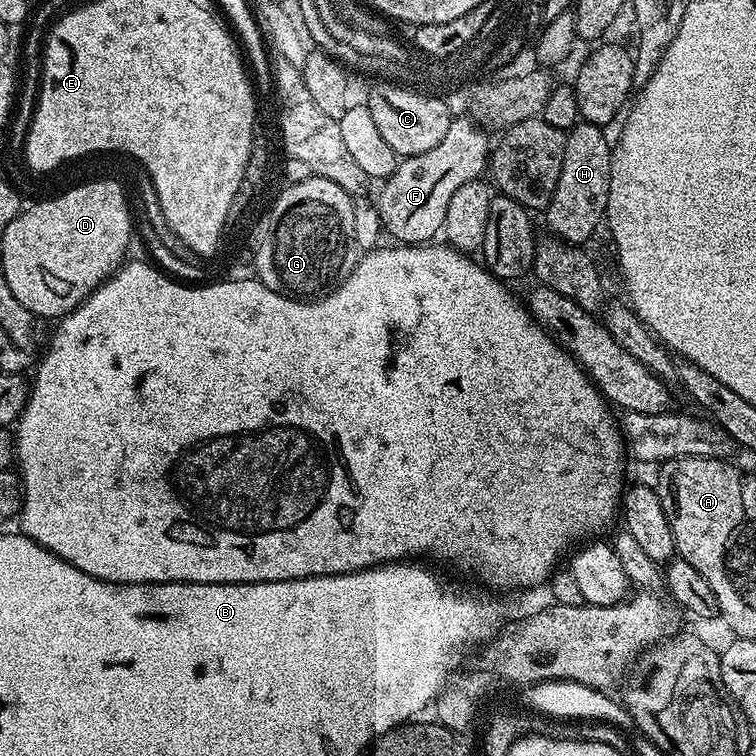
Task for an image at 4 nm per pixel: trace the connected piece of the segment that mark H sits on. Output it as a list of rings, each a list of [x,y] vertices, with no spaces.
[[[577,121],[565,135],[562,172],[555,194],[544,210],[547,228],[557,239],[577,246],[583,245],[607,215],[610,174],[612,173],[612,144],[599,125]]]

